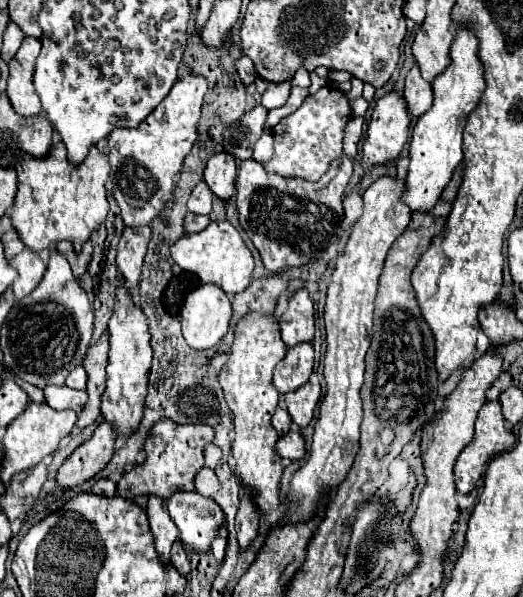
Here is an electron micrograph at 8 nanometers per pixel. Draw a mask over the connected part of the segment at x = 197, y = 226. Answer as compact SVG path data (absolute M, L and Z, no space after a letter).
M186 214L184 218L184 228L186 232L202 232L210 224L210 216L200 216L200 214Z

